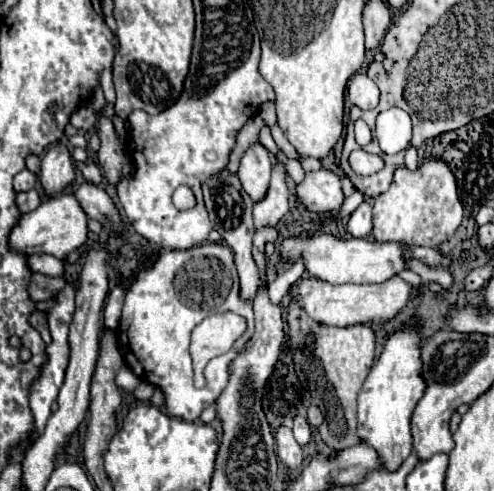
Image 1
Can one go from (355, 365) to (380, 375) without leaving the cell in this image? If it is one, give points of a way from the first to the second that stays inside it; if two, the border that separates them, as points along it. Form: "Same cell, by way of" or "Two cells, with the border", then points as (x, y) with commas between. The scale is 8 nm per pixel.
Two cells, with the border (362, 442), (357, 432), (357, 400), (370, 374), (372, 365), (375, 363), (379, 349)

